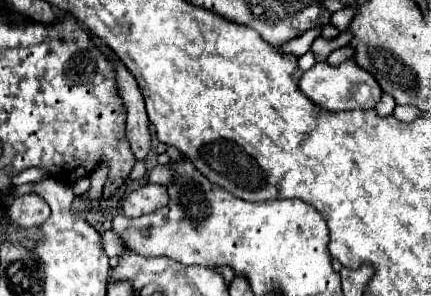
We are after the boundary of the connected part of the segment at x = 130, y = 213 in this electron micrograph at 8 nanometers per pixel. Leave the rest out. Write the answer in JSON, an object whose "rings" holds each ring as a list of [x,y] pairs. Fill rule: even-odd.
{"rings":[[[146,184],[132,194],[128,194],[122,202],[122,210],[128,218],[138,218],[144,214],[152,214],[168,204],[166,186],[160,184]]]}

